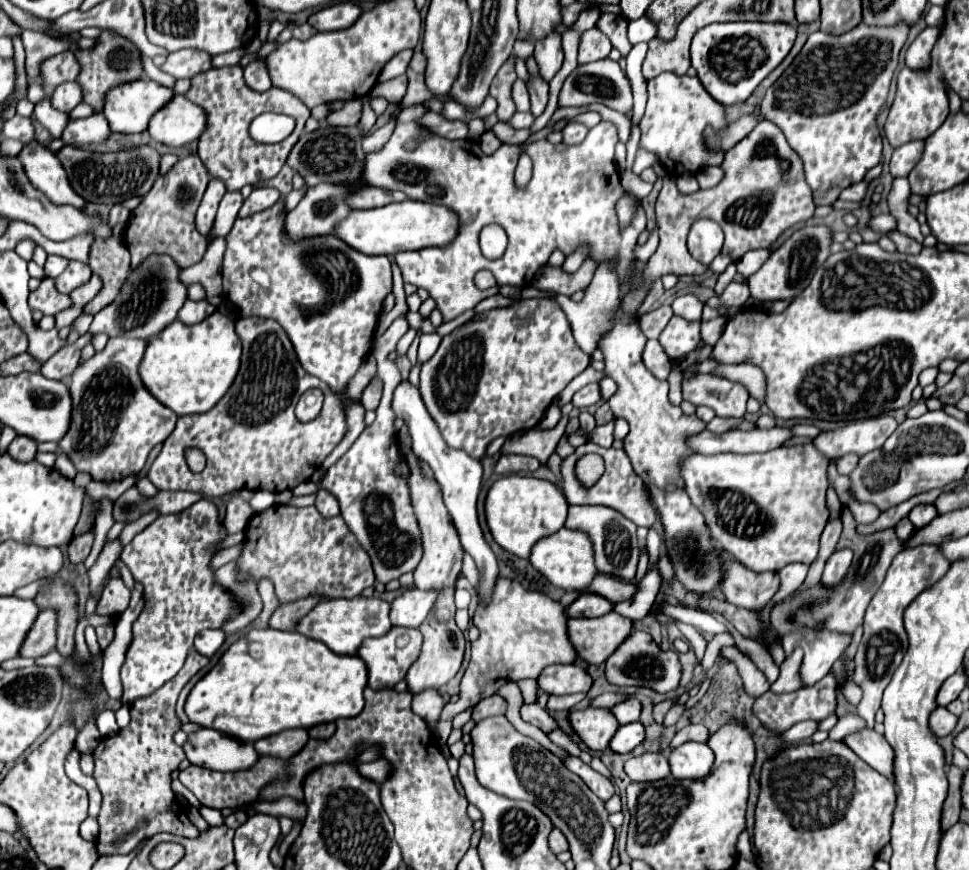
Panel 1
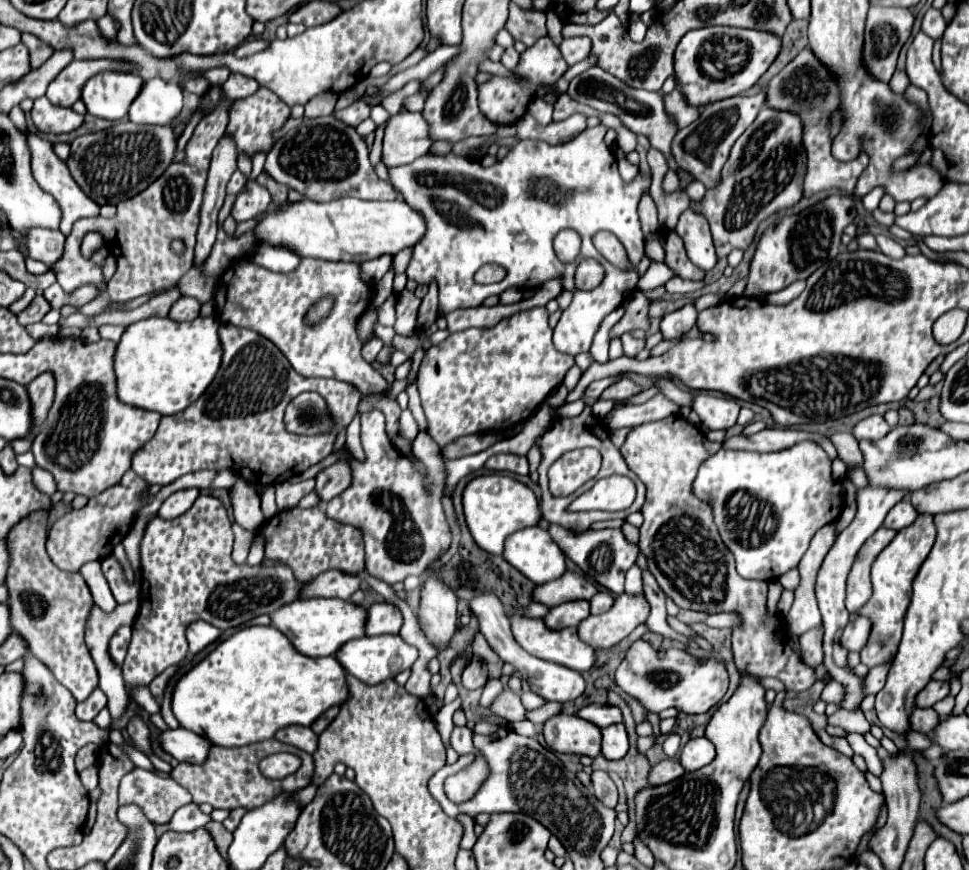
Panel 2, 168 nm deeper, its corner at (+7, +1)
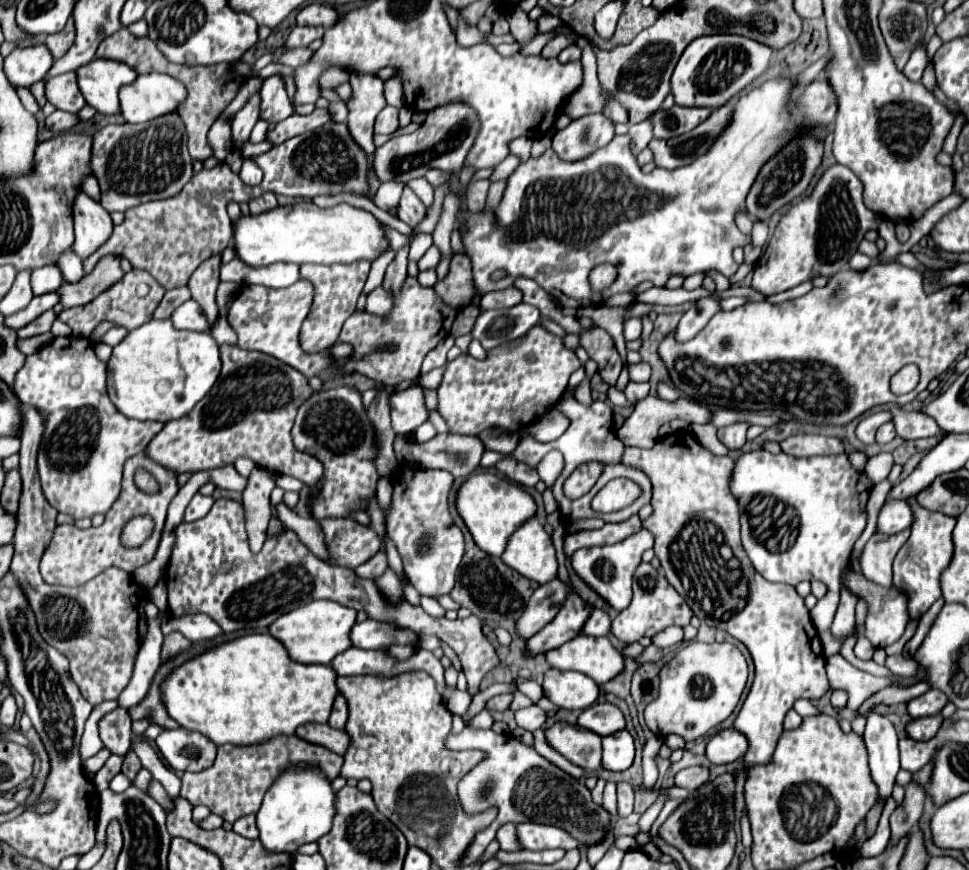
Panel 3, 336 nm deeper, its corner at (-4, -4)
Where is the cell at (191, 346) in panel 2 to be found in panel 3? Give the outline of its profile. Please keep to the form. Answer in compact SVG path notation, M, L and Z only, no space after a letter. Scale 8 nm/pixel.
M151 320L131 330L107 360L107 393L127 418L169 422L193 410L221 372L219 346L209 332L175 330L171 320Z

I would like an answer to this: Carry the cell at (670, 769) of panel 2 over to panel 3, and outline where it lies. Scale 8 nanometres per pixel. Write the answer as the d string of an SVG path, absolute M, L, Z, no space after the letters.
M691 766L691 768L685 768L681 770L677 776L675 776L675 786L681 786L681 788L687 788L687 790L697 790L699 786L703 786L705 782L709 782L709 774L711 770L705 768L705 766Z

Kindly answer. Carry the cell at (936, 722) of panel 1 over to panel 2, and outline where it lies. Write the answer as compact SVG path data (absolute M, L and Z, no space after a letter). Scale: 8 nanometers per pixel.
M916 707L910 715L910 727L912 731L920 733L932 733L940 723L940 715L934 709L920 709Z

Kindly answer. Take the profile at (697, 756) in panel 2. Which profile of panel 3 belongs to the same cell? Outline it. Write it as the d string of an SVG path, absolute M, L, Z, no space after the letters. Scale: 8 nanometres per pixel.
M723 730L717 736L713 736L707 744L707 758L713 764L729 764L735 762L737 758L745 756L749 740L745 740L745 734L739 730Z

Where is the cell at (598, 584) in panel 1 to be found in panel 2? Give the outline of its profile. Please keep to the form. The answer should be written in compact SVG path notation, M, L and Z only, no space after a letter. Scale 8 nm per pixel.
M566 571L560 579L554 579L554 581L548 581L544 585L536 587L534 601L546 603L548 607L556 607L560 603L574 601L574 599L590 601L590 597L594 597L594 593L598 593L598 587L594 581L590 581L582 573Z

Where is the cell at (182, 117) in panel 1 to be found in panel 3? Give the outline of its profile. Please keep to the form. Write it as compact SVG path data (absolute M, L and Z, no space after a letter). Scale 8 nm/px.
M139 74L129 86L121 86L121 116L129 124L139 124L177 110L187 98L185 86L169 74Z

